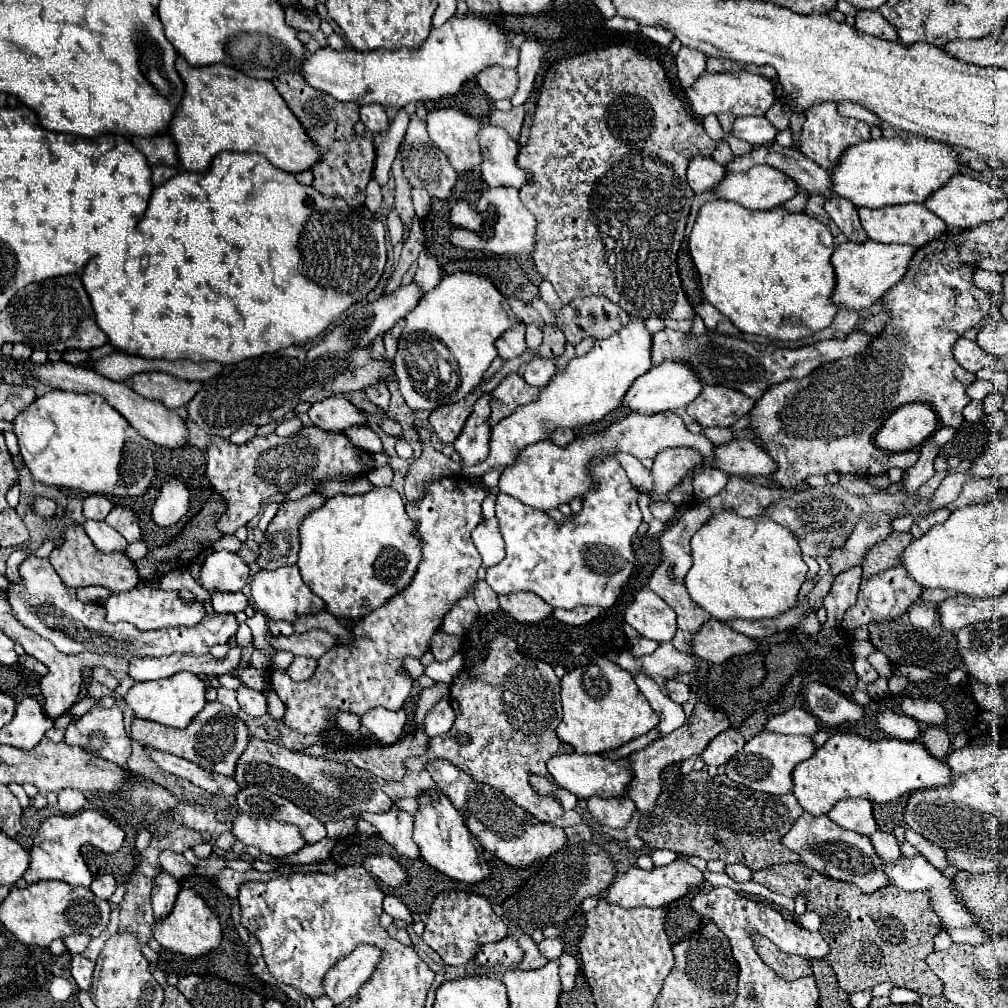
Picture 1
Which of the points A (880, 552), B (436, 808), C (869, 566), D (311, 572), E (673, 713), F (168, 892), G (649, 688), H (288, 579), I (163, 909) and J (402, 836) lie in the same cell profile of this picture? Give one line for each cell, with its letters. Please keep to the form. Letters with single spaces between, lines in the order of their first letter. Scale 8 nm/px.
A C
B
D
E G
F I
H
J

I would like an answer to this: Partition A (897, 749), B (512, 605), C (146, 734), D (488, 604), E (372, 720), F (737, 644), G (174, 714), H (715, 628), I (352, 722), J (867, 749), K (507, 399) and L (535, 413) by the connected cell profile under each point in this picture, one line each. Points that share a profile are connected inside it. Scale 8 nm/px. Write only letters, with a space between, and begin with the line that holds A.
A J
B
C
D
E
F H
G
I
K
L

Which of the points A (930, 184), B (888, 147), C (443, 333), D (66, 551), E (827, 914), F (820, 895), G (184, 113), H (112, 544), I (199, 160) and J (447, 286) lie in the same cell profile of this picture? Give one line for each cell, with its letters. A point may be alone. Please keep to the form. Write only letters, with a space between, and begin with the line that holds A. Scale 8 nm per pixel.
A B
C J
D
E F
G I
H

